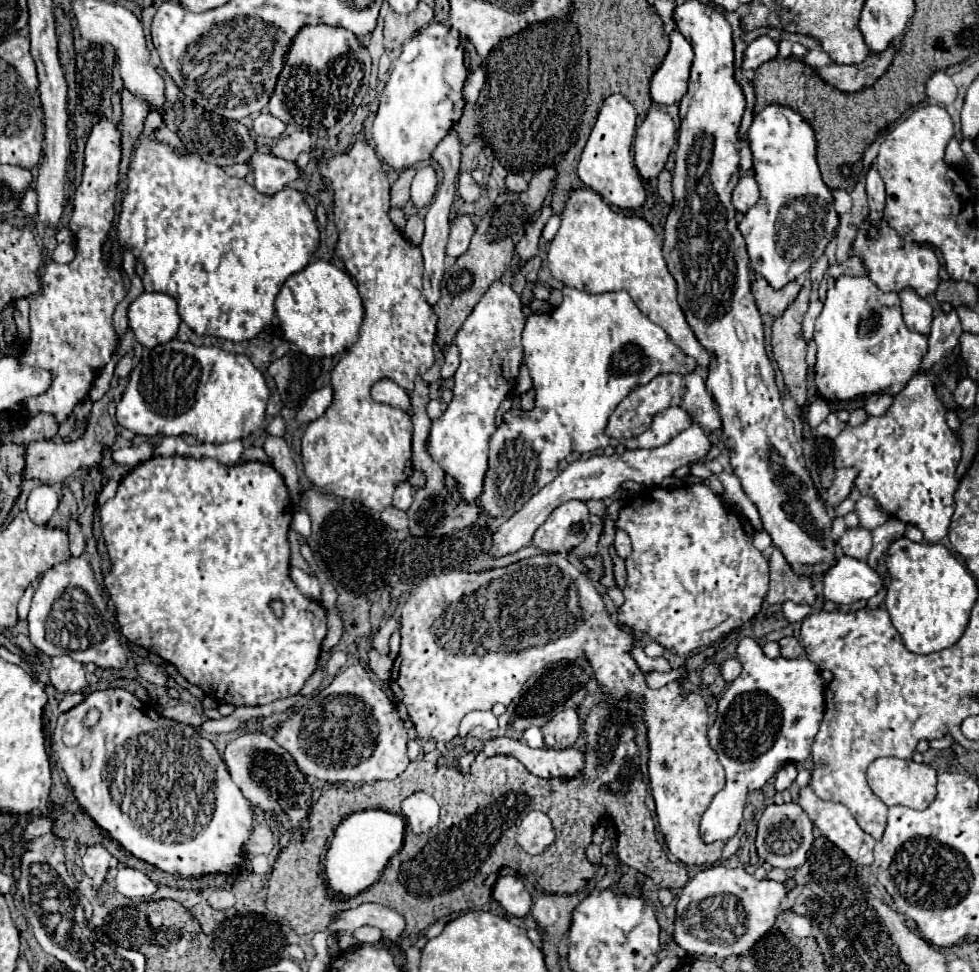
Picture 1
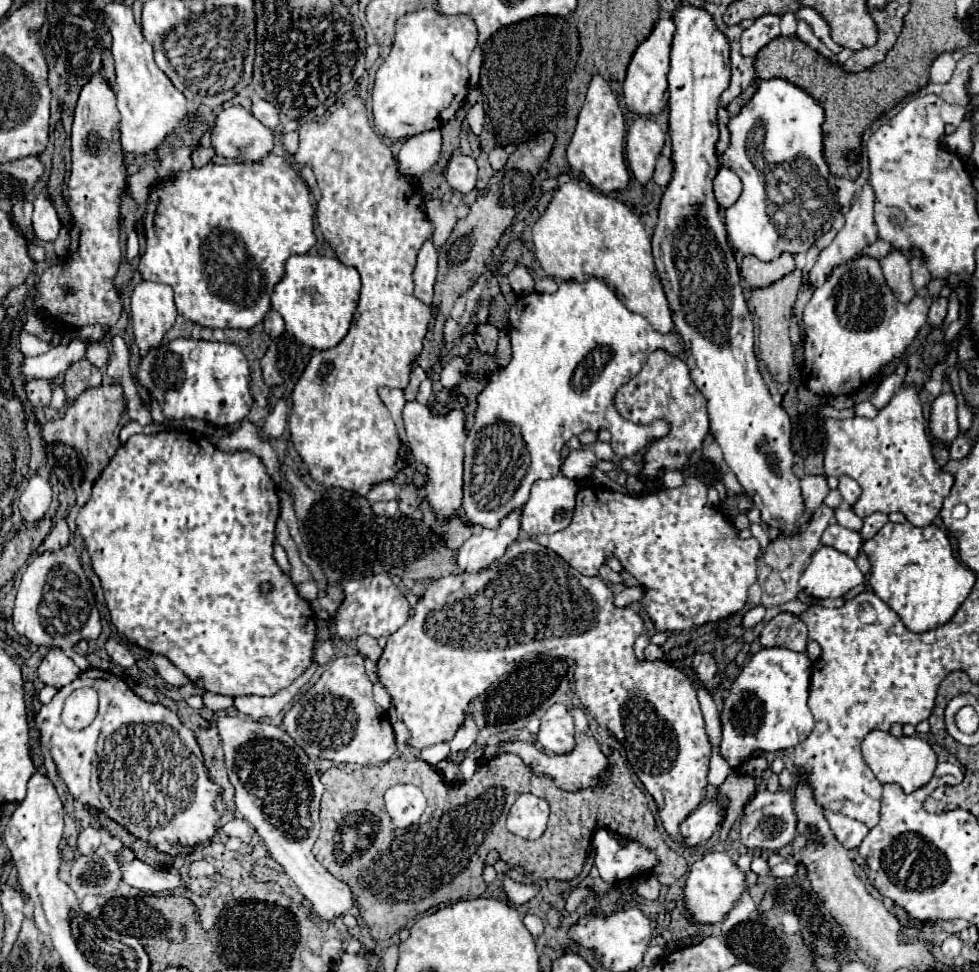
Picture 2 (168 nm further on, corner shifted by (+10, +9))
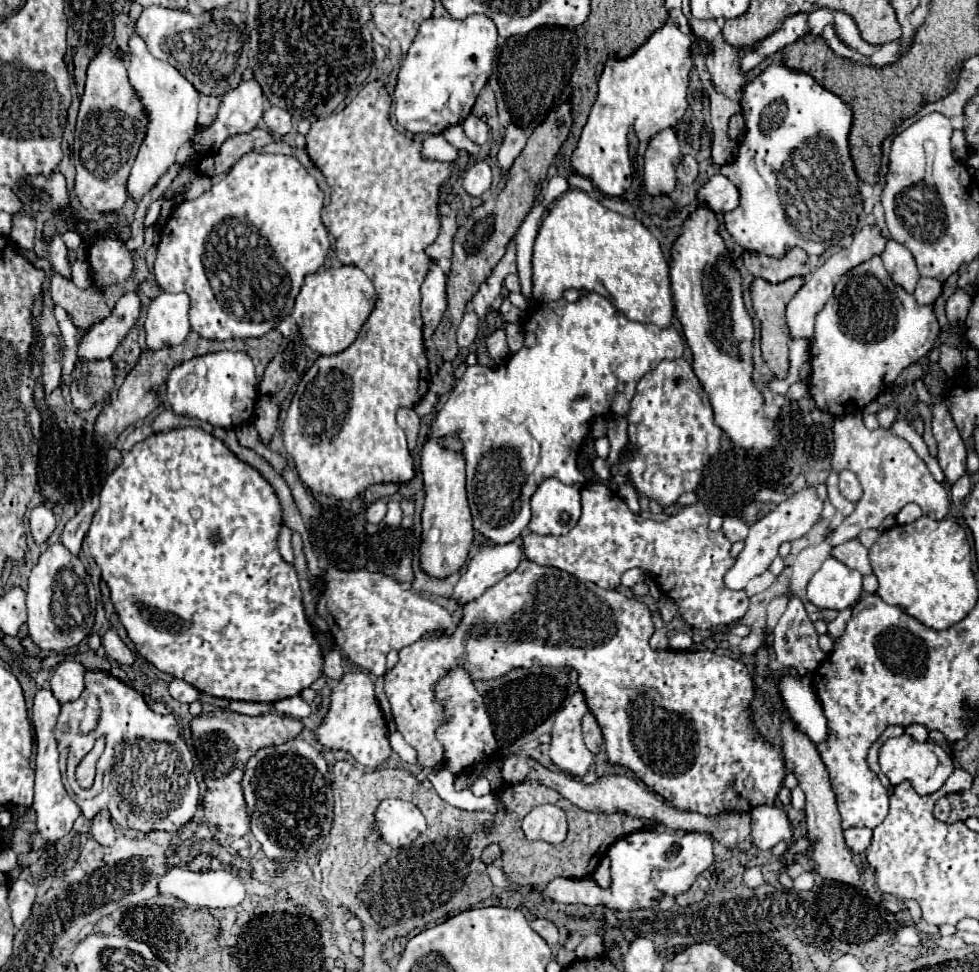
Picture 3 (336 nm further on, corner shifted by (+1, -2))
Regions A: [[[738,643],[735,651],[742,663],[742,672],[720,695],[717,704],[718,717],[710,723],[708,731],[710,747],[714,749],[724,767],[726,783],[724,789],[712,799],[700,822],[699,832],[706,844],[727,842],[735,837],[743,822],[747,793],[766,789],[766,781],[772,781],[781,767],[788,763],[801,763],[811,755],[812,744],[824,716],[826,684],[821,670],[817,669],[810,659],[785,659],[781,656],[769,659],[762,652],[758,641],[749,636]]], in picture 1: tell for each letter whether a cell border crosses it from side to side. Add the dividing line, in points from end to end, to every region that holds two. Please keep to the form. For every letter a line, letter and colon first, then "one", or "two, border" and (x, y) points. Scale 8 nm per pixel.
A: one

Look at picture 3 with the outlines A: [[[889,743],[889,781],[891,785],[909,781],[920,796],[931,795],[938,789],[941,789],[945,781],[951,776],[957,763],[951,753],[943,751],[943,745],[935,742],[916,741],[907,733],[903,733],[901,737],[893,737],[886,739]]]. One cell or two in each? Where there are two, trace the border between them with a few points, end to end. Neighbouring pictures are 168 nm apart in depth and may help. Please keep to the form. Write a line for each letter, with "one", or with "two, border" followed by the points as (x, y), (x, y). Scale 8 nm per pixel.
A: one

